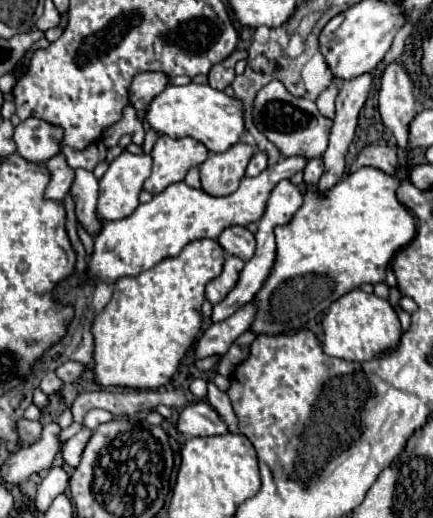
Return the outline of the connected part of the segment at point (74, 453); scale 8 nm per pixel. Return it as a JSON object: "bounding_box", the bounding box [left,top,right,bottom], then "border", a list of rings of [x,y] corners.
{"bounding_box":[63,427,93,467],"border":[[[83,427],[77,435],[73,435],[69,441],[63,443],[63,459],[65,459],[65,463],[69,463],[71,467],[77,467],[79,465],[81,453],[83,453],[87,441],[91,439],[91,435],[93,435],[93,429]]]}

